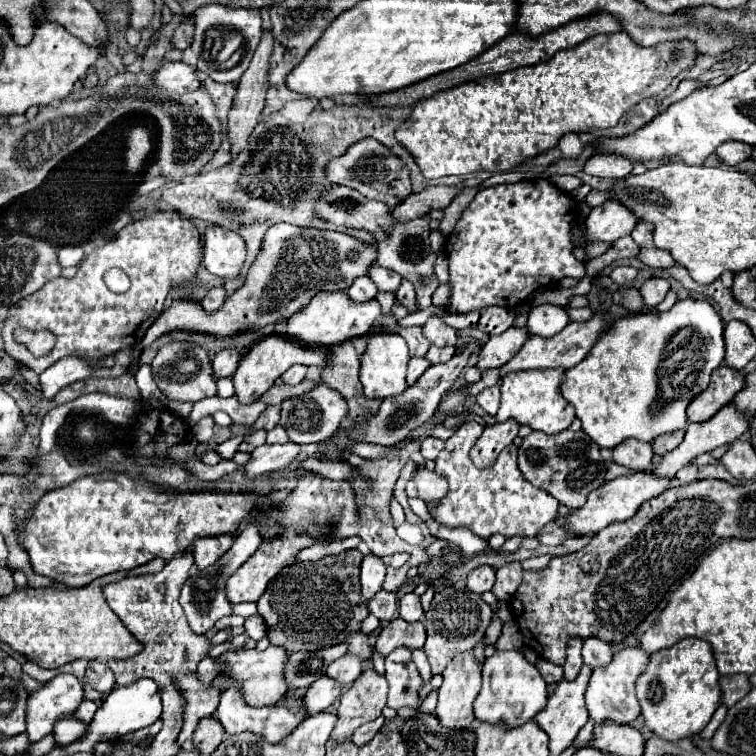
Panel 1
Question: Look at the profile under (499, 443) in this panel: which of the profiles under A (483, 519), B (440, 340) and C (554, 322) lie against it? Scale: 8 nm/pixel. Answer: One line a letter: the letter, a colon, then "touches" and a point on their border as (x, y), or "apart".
A: touches (473, 446)
B: apart
C: apart

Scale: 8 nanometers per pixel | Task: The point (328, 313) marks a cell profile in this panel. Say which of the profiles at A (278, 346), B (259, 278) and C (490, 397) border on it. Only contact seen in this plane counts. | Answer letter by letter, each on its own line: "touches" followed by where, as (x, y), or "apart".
A: touches (305, 343)
B: touches (313, 296)
C: apart

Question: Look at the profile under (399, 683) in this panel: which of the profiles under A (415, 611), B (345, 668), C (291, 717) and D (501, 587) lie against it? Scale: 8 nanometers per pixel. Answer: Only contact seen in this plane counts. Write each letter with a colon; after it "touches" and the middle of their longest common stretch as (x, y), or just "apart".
A: apart
B: apart
C: apart
D: apart

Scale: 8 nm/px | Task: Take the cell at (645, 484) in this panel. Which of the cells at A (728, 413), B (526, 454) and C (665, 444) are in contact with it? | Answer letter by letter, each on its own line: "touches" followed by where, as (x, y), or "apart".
A: touches (661, 475)
B: touches (589, 495)
C: apart

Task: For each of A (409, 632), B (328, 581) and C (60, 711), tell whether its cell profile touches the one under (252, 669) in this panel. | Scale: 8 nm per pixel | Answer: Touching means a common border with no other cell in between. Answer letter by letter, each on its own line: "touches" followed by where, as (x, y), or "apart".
A: apart
B: touches (281, 646)
C: apart

